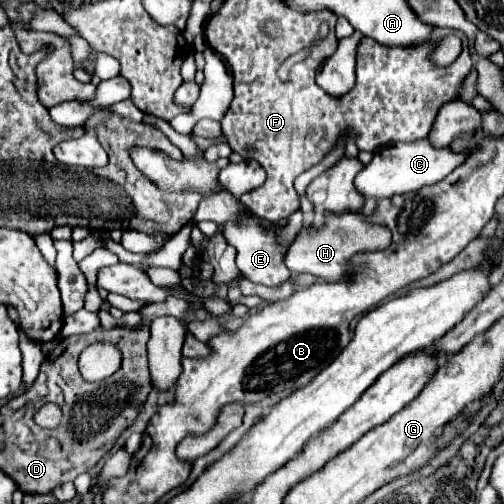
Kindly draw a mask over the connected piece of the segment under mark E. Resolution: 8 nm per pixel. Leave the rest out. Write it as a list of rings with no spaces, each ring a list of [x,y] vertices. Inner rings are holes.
[[[248,217],[248,219],[240,219],[238,223],[226,223],[222,227],[222,233],[226,235],[228,243],[232,247],[236,247],[238,255],[236,255],[236,265],[240,269],[240,273],[244,277],[248,277],[252,283],[260,283],[266,287],[280,287],[286,279],[290,279],[290,269],[284,265],[284,255],[286,249],[282,245],[276,243],[274,233],[266,231],[258,219]]]

